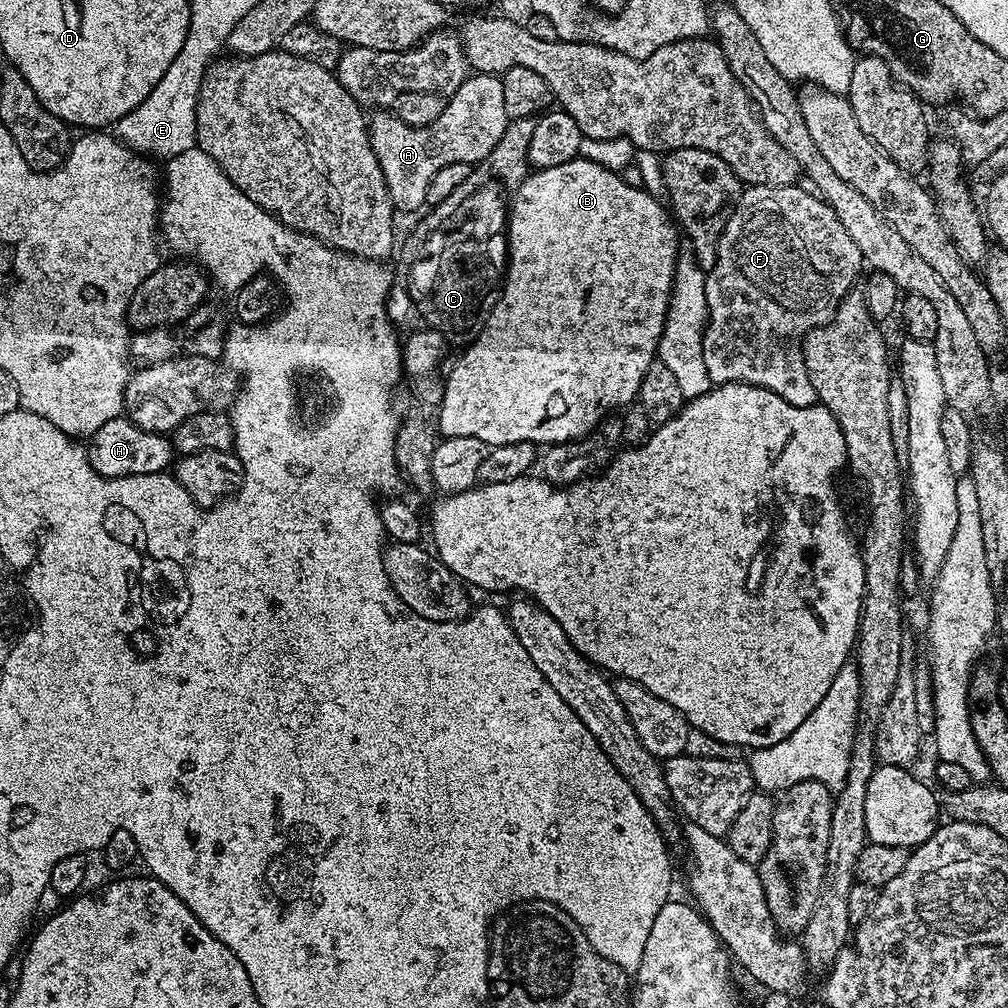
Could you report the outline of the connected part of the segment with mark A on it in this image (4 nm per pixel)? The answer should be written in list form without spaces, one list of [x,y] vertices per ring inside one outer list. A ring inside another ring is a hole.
[[[472,74],[464,81],[462,87],[445,103],[442,114],[431,126],[426,128],[410,128],[391,111],[380,110],[371,117],[367,125],[368,137],[372,143],[374,154],[378,158],[378,166],[382,166],[382,178],[386,178],[386,190],[392,199],[393,209],[412,212],[415,208],[427,205],[426,192],[434,174],[445,169],[450,163],[468,163],[475,166],[479,160],[484,160],[494,146],[498,146],[498,138],[508,125],[506,102],[502,100],[502,82],[496,74]]]

